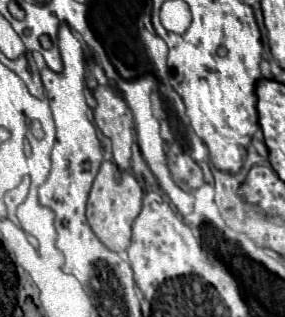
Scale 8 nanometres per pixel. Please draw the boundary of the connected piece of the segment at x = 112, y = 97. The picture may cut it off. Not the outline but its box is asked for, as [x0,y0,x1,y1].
[93,86,135,170]

